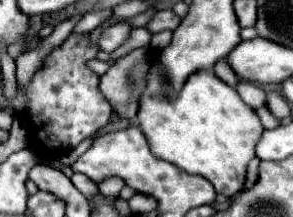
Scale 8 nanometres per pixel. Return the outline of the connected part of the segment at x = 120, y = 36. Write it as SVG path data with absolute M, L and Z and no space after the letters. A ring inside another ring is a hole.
M127 24L109 26L101 32L101 36L97 40L97 48L103 52L113 52L119 44L123 44L127 40L129 32L131 32L131 26L127 26Z

